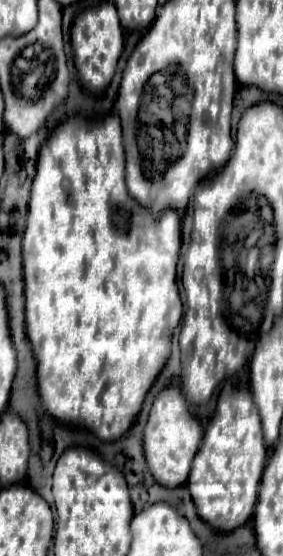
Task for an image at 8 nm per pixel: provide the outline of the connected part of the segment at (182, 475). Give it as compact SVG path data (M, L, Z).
M178 386L164 388L154 398L148 424L144 430L144 454L156 482L168 488L184 484L188 480L190 464L194 460L194 454L200 448L200 442L202 442L202 426L190 414L188 402L184 402L184 390L180 390Z

